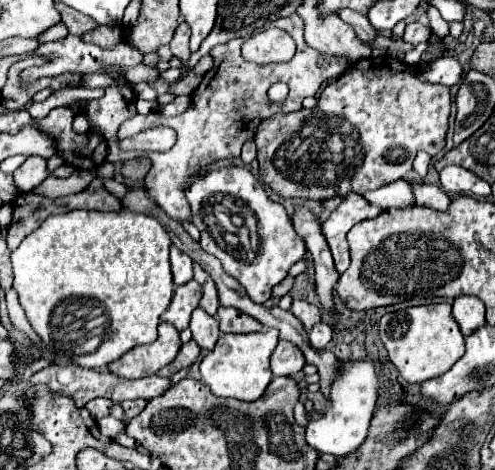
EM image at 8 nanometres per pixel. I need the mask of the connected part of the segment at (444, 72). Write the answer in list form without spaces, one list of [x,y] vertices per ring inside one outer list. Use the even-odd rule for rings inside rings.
[[[440,57],[434,63],[426,65],[426,69],[422,71],[422,79],[430,79],[430,83],[440,83],[446,87],[458,85],[462,81],[462,75],[464,69],[460,61],[452,57]]]

